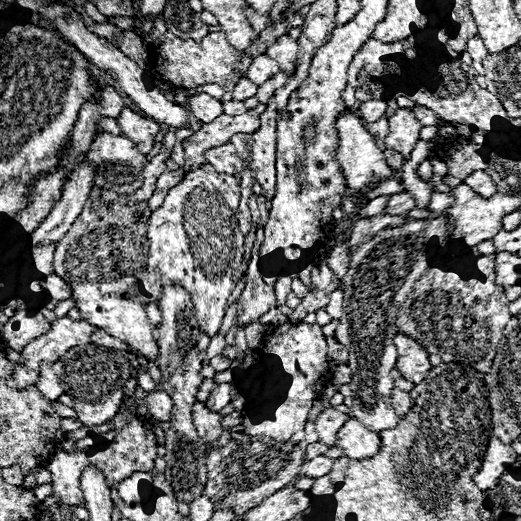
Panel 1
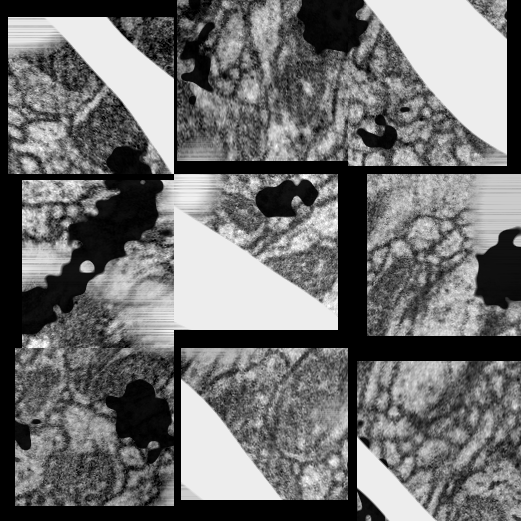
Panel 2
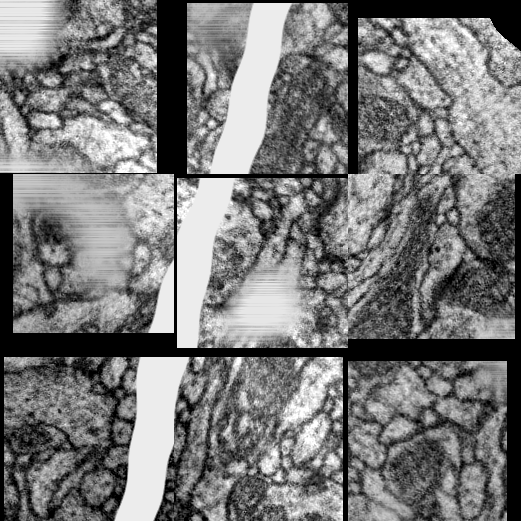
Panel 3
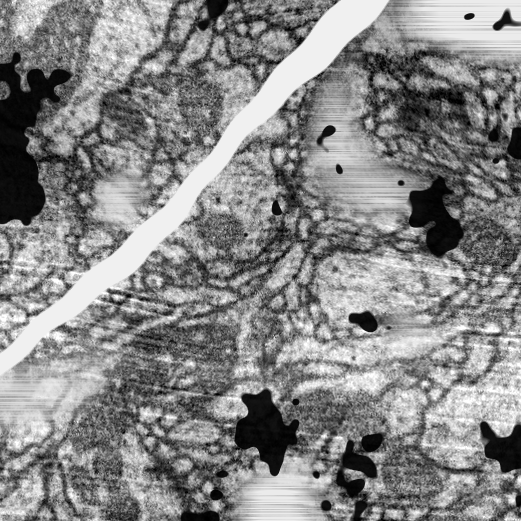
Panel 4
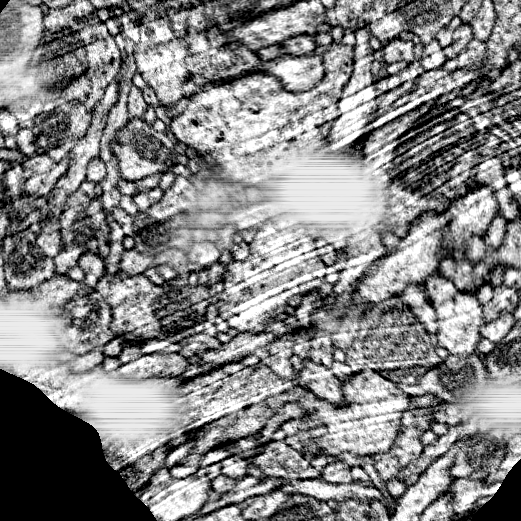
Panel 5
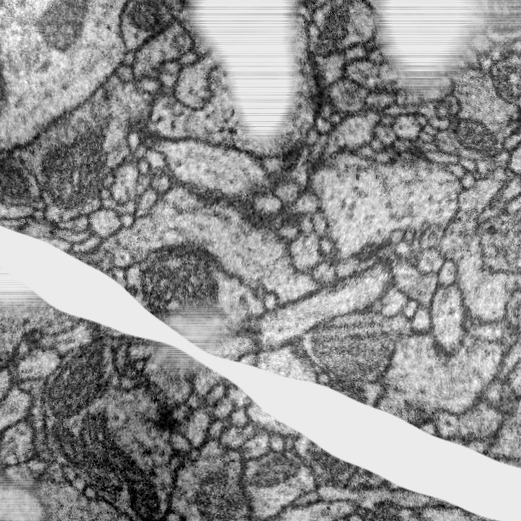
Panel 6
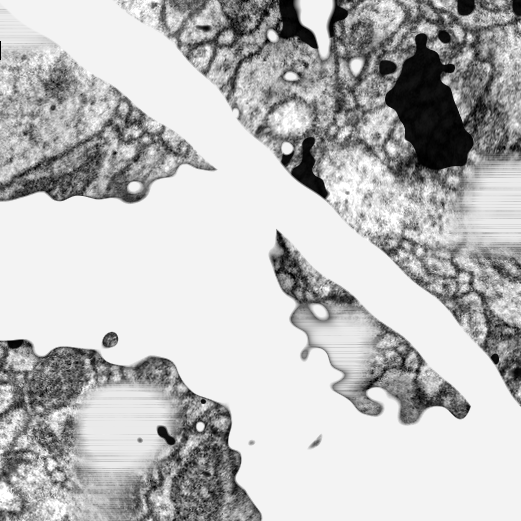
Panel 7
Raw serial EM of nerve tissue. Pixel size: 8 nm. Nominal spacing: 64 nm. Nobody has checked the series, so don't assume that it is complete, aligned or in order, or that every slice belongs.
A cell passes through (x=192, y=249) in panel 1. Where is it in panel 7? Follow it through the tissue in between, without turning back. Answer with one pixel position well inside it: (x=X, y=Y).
(x=305, y=66)

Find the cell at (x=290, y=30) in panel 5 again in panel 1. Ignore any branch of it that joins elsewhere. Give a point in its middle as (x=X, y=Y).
(x=139, y=128)

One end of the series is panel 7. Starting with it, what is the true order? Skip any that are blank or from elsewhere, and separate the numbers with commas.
7, 6, 5, 4, 3, 2, 1

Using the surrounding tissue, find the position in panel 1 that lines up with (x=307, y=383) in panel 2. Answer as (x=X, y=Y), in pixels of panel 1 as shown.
(x=466, y=434)

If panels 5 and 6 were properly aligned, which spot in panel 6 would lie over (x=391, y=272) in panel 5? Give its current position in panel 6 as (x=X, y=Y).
(x=291, y=320)

